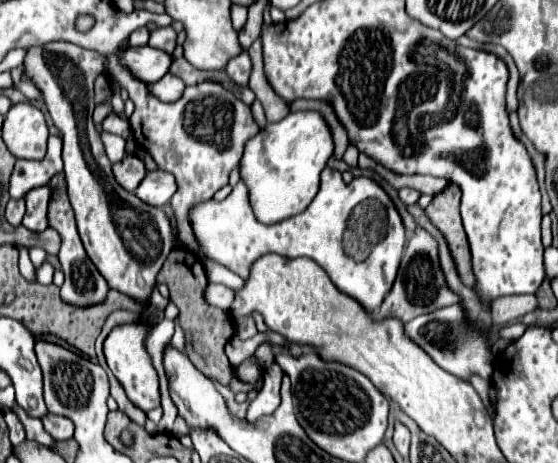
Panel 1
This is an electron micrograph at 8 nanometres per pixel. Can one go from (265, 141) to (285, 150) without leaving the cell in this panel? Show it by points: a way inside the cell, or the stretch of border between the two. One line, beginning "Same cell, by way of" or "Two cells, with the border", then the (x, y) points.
Same cell, by way of (275, 150)

